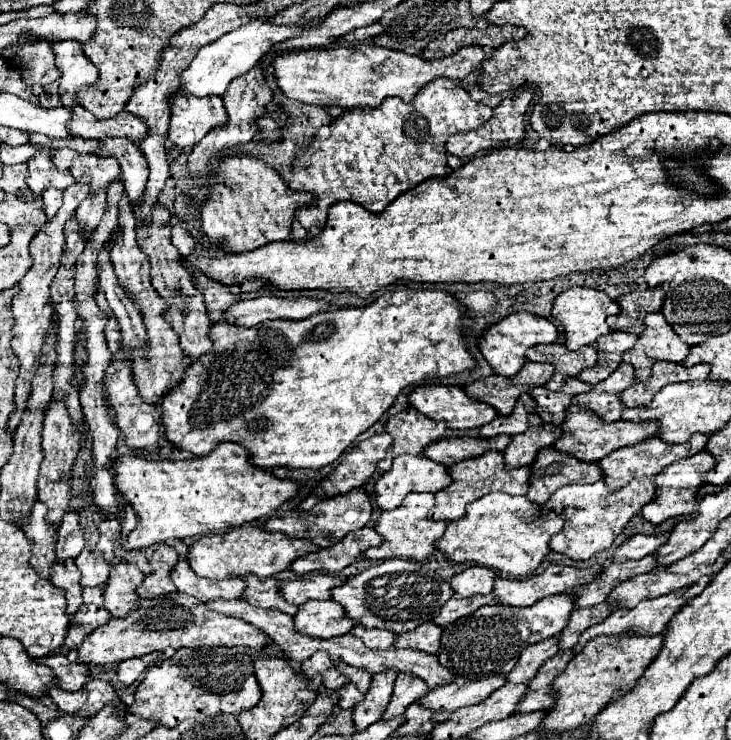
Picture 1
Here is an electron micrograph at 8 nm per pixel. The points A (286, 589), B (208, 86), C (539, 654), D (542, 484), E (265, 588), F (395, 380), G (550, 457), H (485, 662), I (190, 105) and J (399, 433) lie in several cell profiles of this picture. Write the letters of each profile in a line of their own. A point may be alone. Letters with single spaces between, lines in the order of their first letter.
A
B
C
D G
E
F
H
I
J

